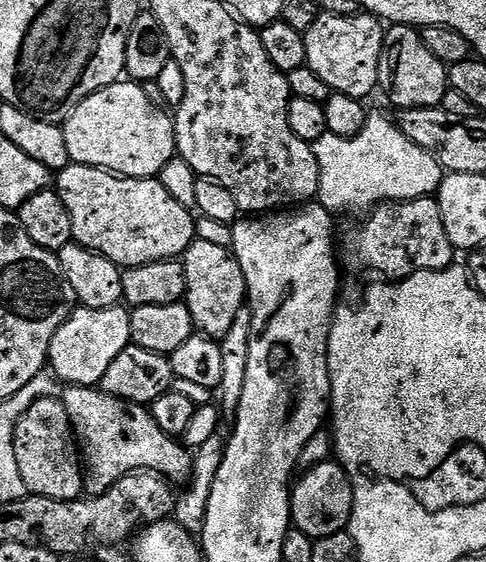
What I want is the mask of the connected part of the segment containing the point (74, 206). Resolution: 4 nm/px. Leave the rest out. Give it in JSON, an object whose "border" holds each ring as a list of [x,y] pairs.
{"border":[[[69,165],[59,172],[54,187],[60,192],[62,201],[70,213],[73,240],[86,249],[97,251],[102,257],[114,261],[122,269],[154,261],[180,259],[188,246],[197,239],[193,212],[178,205],[178,201],[174,201],[174,197],[166,193],[159,178],[125,179],[123,175],[114,175],[111,171],[102,171],[98,167]]]}

